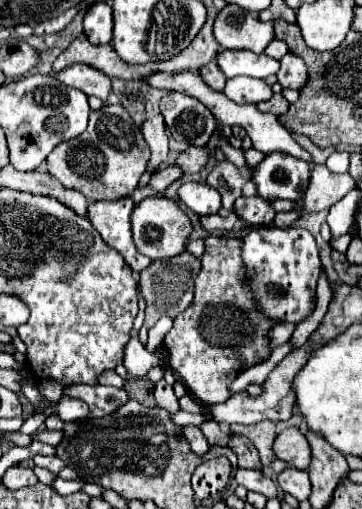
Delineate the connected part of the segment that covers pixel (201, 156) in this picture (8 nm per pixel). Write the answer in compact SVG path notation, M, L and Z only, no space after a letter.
M194 146L194 148L188 148L186 152L180 152L176 158L176 164L184 170L184 174L196 174L208 164L208 158L210 158L210 150L206 146L204 148Z

